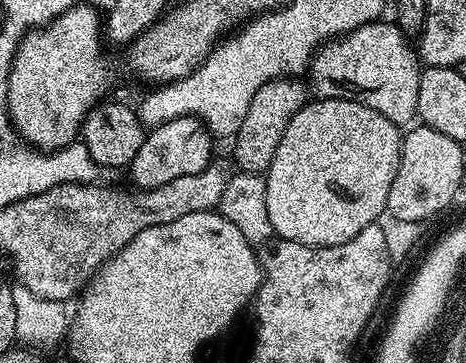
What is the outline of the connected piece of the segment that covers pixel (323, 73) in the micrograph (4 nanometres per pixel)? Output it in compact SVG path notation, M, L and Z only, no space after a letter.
M379 19L315 49L308 66L308 85L318 92L315 94L319 98L346 97L359 101L380 111L394 125L406 127L418 116L420 61L397 25Z

